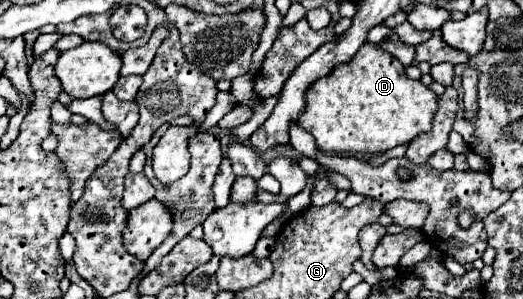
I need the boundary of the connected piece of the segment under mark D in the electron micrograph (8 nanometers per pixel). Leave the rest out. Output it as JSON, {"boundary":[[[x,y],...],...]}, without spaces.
{"boundary":[[[364,43],[350,63],[336,65],[306,89],[306,107],[298,117],[298,125],[314,135],[324,153],[382,153],[400,143],[411,142],[415,134],[430,131],[436,107],[436,95],[422,81],[408,79],[398,59],[374,43]]]}

